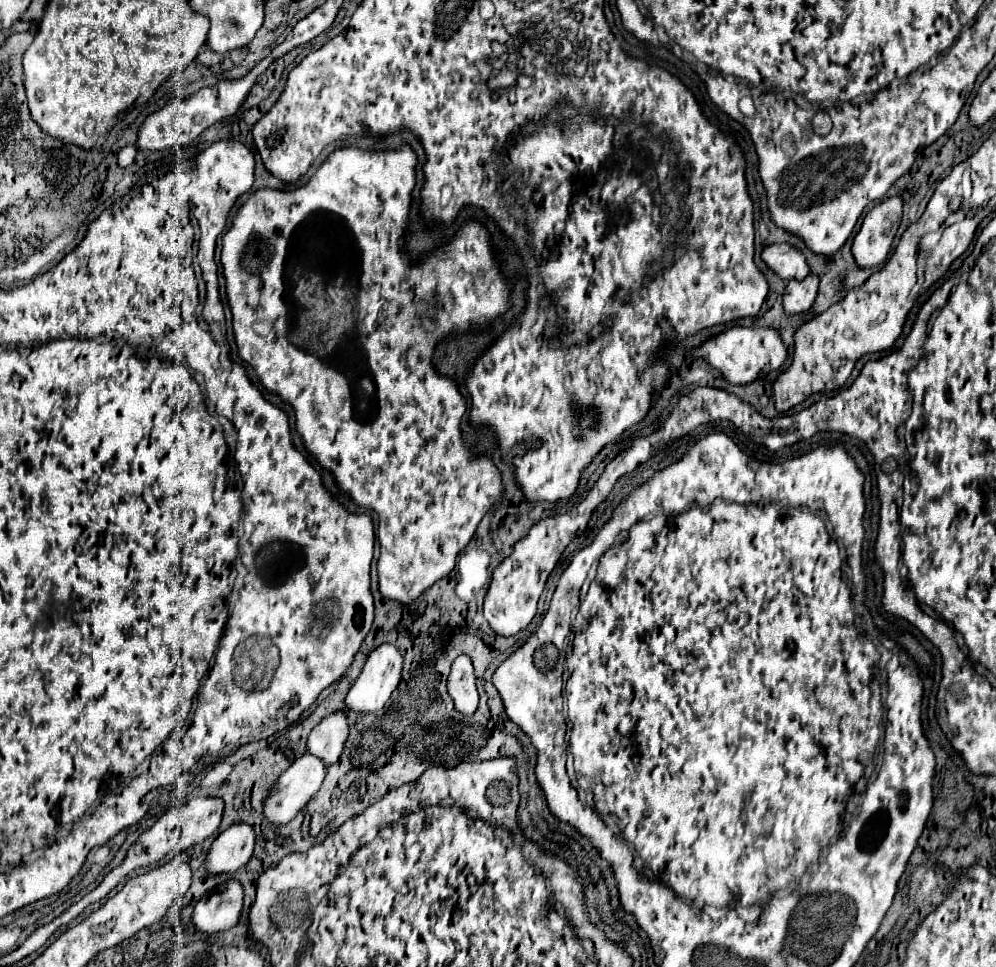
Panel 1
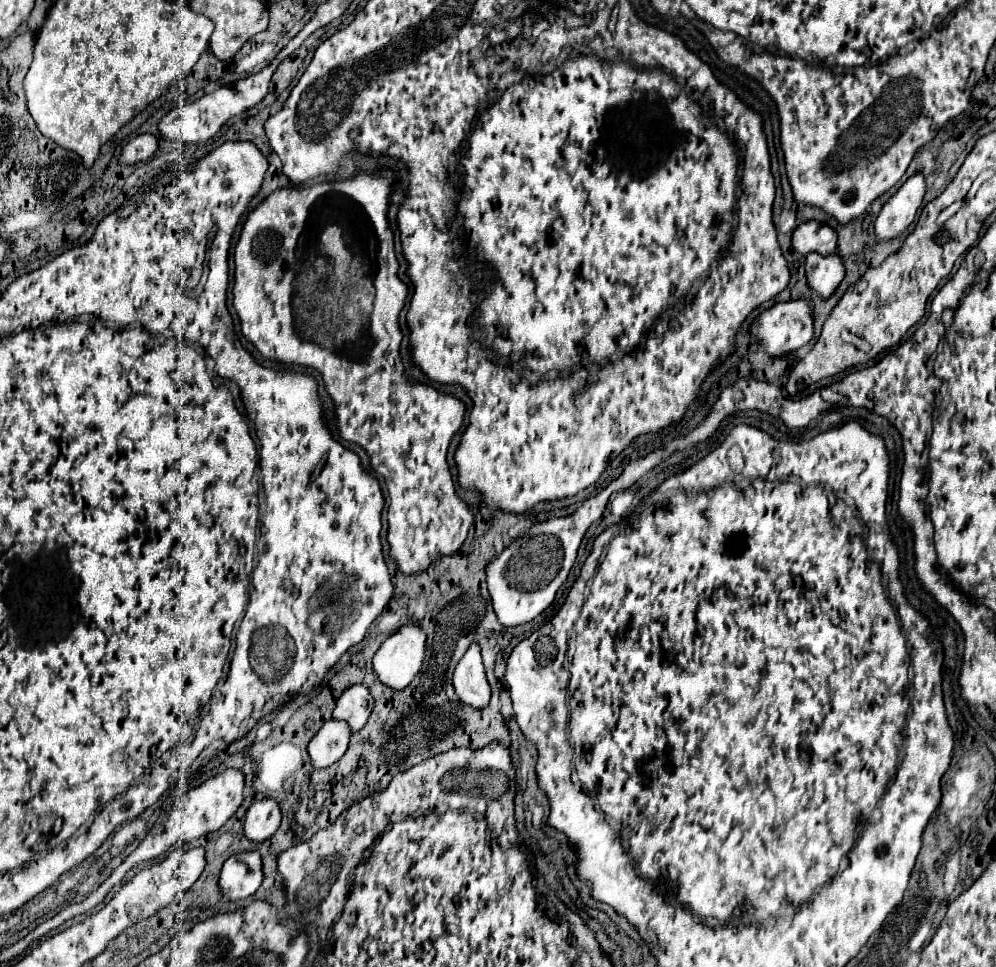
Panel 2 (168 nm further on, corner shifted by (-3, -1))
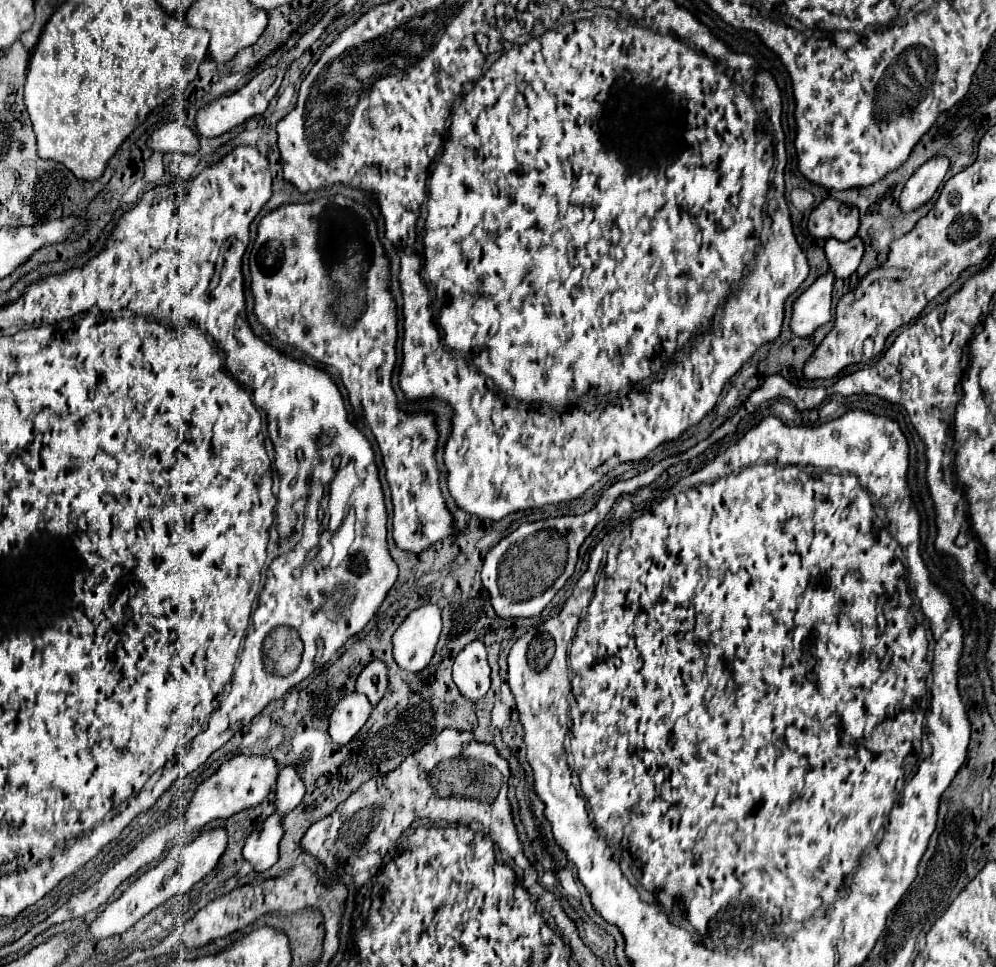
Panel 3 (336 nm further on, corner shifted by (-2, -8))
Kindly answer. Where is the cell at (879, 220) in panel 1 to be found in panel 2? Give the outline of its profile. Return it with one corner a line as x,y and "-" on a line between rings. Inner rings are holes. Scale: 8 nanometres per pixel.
916,172
882,206
880,216
874,222
876,236
880,240
900,236
910,226
910,222
914,220
918,208
922,206
924,194
926,194
926,178
922,172

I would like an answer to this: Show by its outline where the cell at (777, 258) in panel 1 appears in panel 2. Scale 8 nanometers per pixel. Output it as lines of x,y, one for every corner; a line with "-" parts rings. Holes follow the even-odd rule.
816,220
800,224
792,234
792,250
798,254
808,254
812,250
820,254
832,254
836,250
836,228
828,224
820,224

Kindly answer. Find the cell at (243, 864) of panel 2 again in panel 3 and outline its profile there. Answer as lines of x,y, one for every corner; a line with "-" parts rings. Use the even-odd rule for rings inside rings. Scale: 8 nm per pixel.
277,815
267,817
245,841
243,861
251,865
255,873
263,873
271,869
279,859
279,839
283,835
281,819

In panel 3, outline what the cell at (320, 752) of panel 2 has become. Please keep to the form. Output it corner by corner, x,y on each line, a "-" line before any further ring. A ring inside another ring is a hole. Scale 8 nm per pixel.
351,693
343,697
337,705
335,711
329,717
329,737
335,745
343,747
347,745
355,733
365,725
369,719
371,705
363,695

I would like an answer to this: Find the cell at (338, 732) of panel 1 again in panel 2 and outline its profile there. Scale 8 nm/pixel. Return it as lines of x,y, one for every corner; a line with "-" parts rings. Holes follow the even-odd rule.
354,684
342,692
332,716
336,720
346,720
352,732
356,732
366,724
368,716
372,714
374,702
376,700
370,694
370,688
366,684

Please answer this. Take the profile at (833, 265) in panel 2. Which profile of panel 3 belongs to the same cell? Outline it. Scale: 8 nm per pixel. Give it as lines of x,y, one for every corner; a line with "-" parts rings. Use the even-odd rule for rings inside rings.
857,237
845,243
837,243
837,239
827,239
823,251
835,279
849,279
859,267
863,255
863,243
857,241

